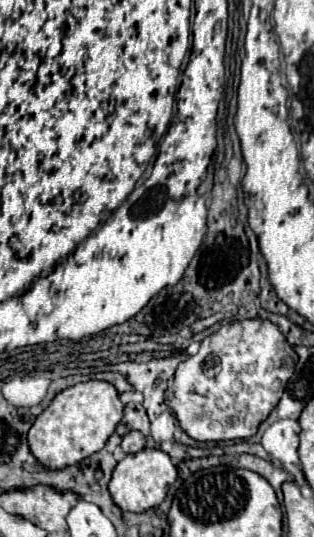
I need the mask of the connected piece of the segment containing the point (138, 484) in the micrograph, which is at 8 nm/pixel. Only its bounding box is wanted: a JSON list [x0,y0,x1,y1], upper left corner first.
[108,448,176,512]

